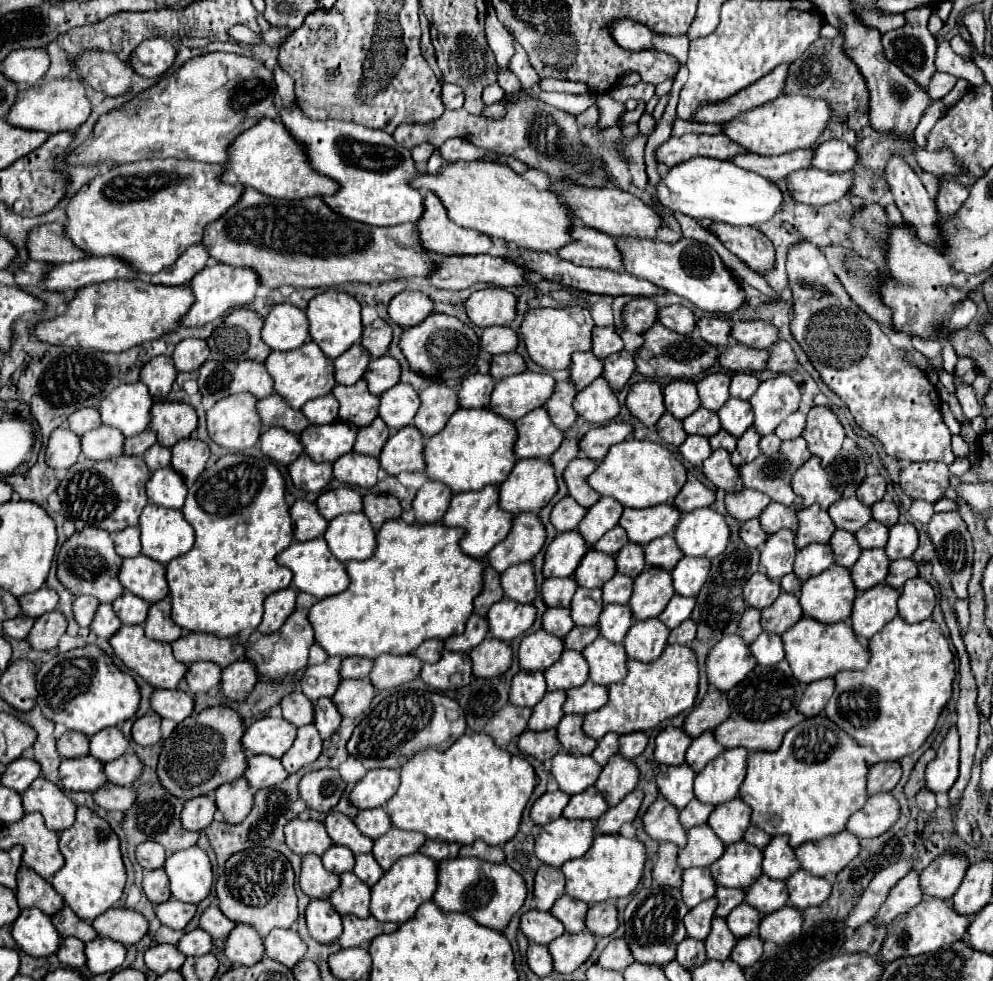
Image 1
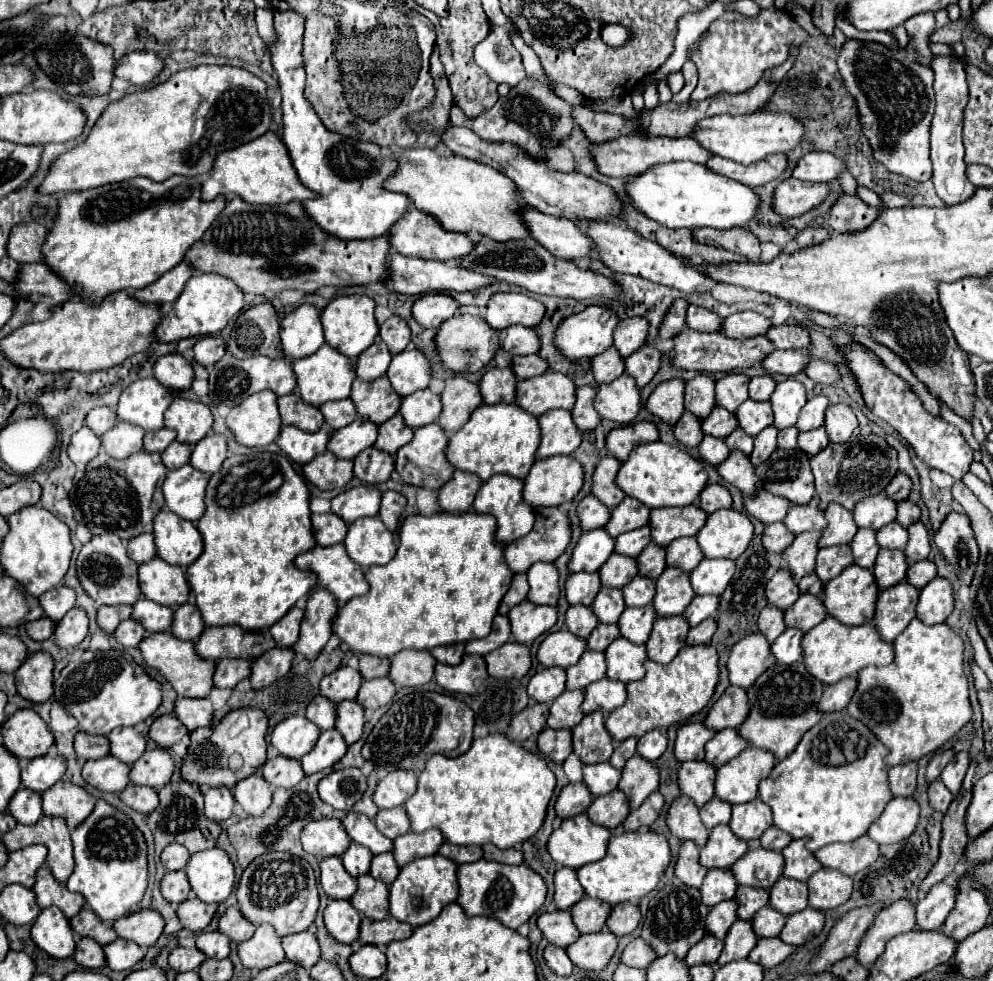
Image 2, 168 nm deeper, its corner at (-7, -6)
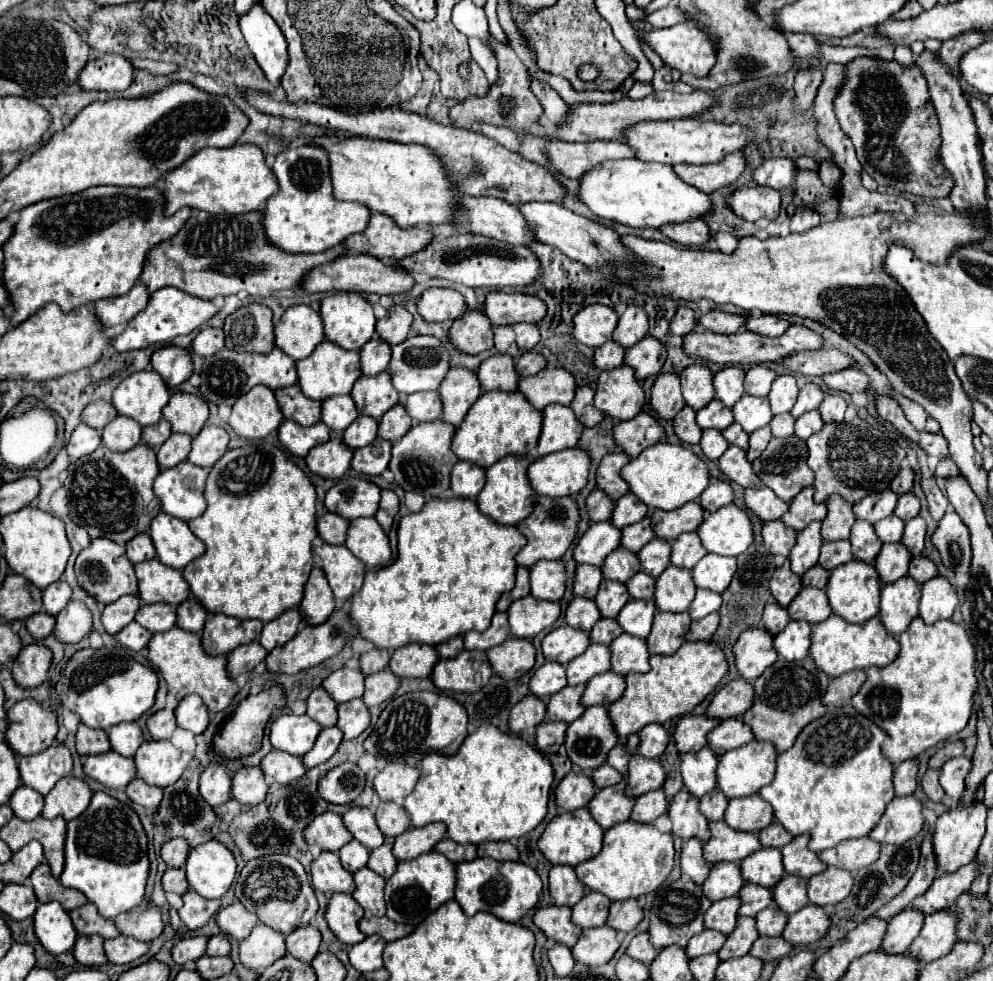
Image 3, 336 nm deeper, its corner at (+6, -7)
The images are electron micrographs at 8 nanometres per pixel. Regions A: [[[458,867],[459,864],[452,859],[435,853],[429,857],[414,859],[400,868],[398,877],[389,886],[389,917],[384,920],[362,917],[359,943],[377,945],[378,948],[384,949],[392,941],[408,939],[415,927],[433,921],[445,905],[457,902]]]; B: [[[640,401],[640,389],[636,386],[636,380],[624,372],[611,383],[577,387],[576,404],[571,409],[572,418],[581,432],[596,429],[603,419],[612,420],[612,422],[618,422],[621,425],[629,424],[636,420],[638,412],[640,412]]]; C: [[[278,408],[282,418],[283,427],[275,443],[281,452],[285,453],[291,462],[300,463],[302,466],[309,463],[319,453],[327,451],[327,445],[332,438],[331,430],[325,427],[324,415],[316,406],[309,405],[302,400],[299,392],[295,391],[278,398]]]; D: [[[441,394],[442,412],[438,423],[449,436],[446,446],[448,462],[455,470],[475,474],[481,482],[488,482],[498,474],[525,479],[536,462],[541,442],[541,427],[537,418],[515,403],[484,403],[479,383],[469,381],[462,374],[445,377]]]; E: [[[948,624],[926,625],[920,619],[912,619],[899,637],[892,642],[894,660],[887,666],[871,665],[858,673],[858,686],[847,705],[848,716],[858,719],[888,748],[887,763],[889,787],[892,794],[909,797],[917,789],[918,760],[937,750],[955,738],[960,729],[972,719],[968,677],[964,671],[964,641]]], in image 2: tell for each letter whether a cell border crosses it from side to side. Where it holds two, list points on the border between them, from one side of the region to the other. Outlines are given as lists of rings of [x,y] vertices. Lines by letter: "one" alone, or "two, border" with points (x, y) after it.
A: two, border (389, 916), (407, 922), (414, 927)
B: two, border (597, 386), (593, 406), (602, 419)
C: two, border (283, 425), (295, 424), (308, 431), (324, 427)
D: two, border (483, 403), (467, 418), (463, 425), (449, 436)
E: two, border (916, 761), (909, 760), (896, 764), (889, 771)

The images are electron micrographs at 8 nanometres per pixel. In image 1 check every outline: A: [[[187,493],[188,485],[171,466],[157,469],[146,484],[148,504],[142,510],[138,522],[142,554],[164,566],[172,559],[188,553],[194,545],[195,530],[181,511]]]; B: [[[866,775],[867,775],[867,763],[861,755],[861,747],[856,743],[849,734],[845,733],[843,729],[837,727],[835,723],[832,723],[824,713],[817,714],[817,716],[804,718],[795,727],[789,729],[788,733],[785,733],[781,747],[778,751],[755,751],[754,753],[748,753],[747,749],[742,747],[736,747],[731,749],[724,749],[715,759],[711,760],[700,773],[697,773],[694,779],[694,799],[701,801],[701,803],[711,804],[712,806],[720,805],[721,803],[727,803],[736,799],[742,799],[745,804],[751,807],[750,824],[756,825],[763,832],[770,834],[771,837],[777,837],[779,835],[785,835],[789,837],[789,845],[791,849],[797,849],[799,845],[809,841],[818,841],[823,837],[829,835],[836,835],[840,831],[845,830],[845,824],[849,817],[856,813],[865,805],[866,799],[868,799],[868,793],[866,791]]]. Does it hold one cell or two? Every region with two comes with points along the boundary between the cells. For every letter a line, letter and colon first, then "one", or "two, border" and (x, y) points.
A: two, border (148, 502), (164, 506), (180, 510)
B: two, border (749, 753), (746, 758), (745, 776), (739, 785), (738, 795)

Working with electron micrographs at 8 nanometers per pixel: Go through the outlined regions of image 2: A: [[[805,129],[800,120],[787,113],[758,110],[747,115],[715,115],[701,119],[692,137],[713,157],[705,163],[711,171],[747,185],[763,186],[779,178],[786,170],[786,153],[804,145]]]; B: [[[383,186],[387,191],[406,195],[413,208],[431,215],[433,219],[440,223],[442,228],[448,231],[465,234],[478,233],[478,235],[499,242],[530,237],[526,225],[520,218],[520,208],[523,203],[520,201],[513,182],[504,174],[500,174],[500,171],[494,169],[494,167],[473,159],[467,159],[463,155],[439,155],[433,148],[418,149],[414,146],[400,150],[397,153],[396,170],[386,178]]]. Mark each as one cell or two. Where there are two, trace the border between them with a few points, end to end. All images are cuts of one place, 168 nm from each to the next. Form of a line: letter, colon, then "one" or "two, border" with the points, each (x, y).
A: two, border (785, 154), (770, 153), (759, 161), (746, 165), (723, 156), (713, 156)
B: one

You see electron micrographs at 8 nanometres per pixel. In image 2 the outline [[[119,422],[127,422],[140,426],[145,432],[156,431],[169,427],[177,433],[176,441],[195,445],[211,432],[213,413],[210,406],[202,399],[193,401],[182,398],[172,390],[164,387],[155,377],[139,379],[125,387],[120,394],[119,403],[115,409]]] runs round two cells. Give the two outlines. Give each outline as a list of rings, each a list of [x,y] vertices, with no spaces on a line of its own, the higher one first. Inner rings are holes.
[[[155,377],[139,379],[120,394],[117,419],[136,424],[145,432],[160,430],[165,427],[164,415],[175,396]]]
[[[176,394],[165,412],[165,426],[177,433],[176,441],[195,445],[212,431],[212,414],[210,406],[202,399],[193,401]]]

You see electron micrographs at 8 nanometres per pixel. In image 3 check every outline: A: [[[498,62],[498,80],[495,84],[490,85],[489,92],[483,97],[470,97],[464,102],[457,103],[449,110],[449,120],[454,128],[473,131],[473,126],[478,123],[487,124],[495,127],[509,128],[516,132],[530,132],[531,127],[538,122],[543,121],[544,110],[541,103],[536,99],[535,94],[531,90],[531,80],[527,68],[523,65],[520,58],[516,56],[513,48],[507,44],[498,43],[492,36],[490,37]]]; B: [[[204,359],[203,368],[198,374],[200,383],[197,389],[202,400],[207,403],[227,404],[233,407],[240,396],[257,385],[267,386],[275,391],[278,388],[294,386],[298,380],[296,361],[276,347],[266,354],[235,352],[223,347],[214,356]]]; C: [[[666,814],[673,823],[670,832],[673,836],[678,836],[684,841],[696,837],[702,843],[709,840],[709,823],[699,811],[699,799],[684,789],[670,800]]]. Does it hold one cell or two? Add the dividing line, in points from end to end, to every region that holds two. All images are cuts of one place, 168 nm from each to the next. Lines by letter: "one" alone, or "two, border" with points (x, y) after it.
A: one
B: one
C: one

